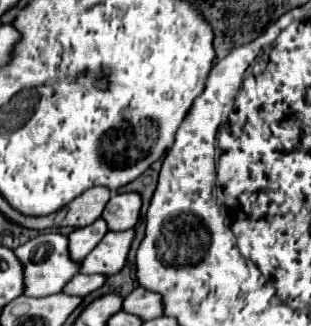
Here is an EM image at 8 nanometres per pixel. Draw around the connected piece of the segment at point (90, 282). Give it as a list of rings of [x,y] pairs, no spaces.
[[[77,274],[77,276],[73,276],[73,280],[69,280],[69,284],[65,284],[63,292],[83,298],[83,296],[91,294],[93,290],[97,290],[103,282],[105,282],[105,276],[101,276],[101,274],[91,274],[91,276]]]

